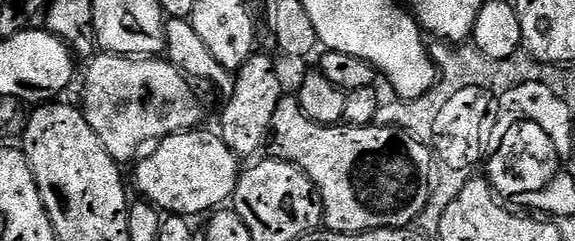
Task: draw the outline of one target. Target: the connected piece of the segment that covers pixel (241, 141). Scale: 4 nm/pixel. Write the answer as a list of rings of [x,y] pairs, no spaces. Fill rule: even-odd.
[[[263,52],[252,55],[242,69],[235,71],[232,92],[227,95],[224,111],[220,114],[220,139],[232,150],[237,159],[244,160],[260,149],[265,149],[270,138],[274,108],[278,108],[280,99],[285,97],[286,90],[280,83],[280,74],[276,66]]]

